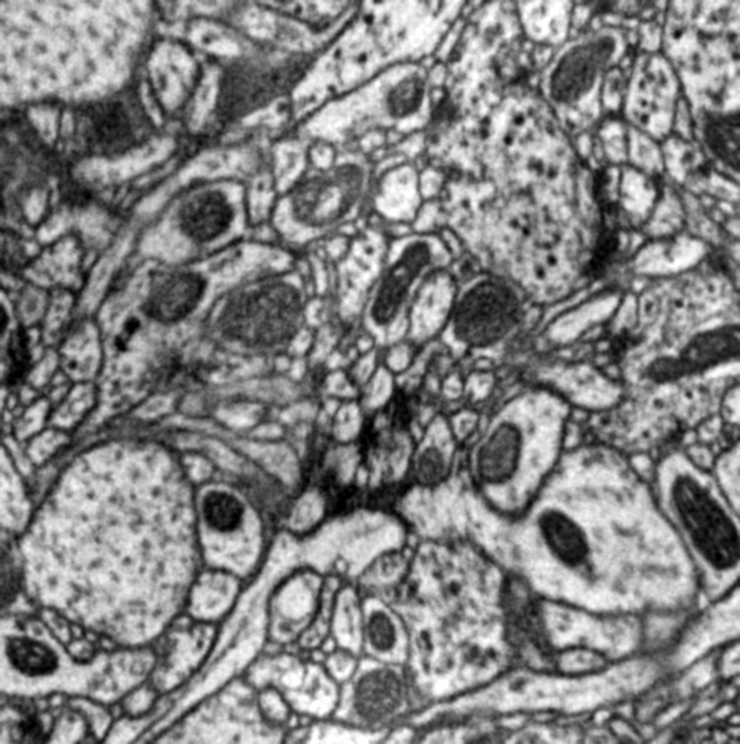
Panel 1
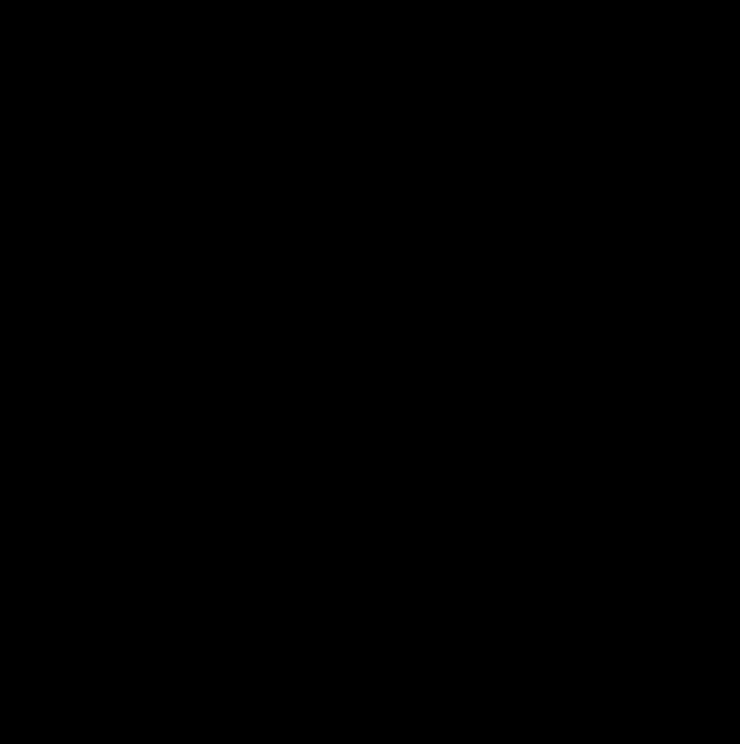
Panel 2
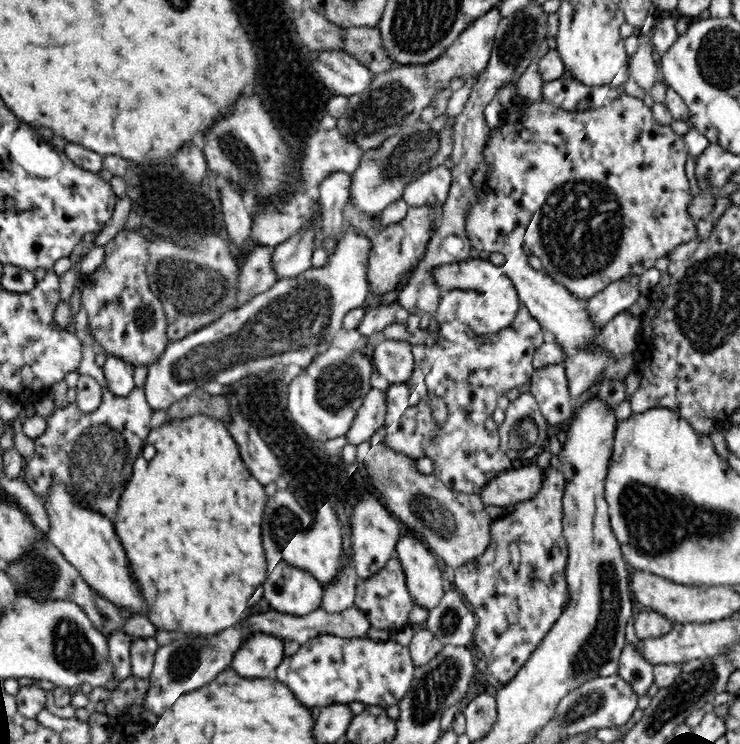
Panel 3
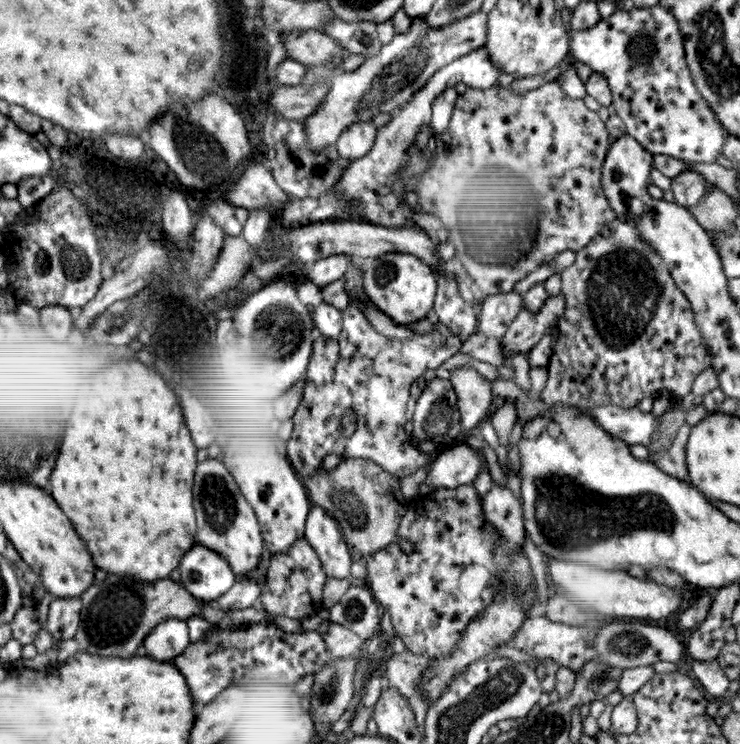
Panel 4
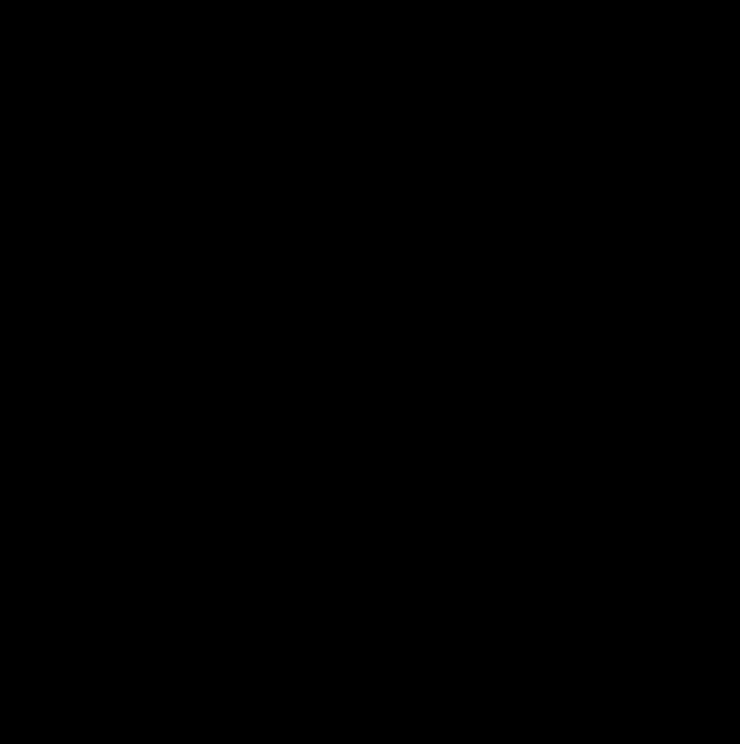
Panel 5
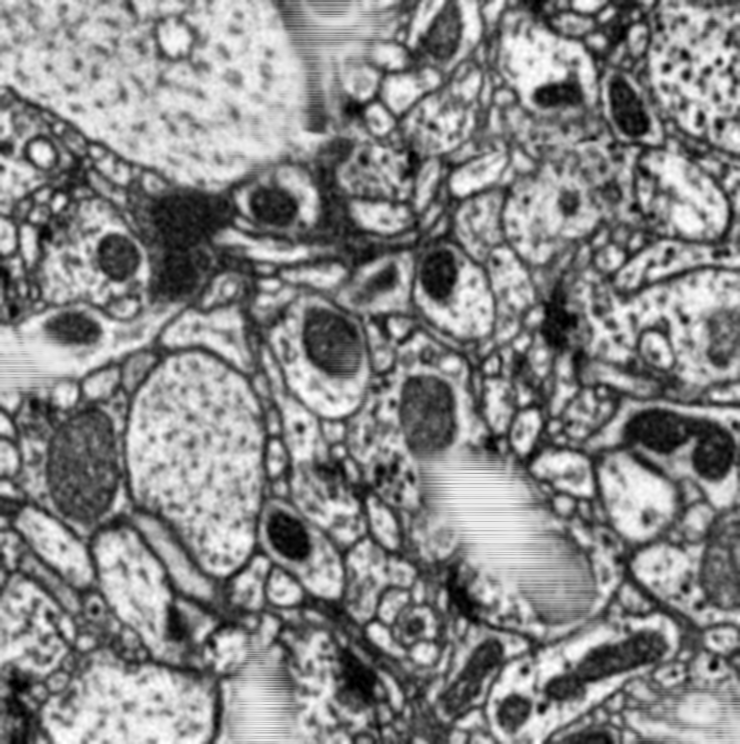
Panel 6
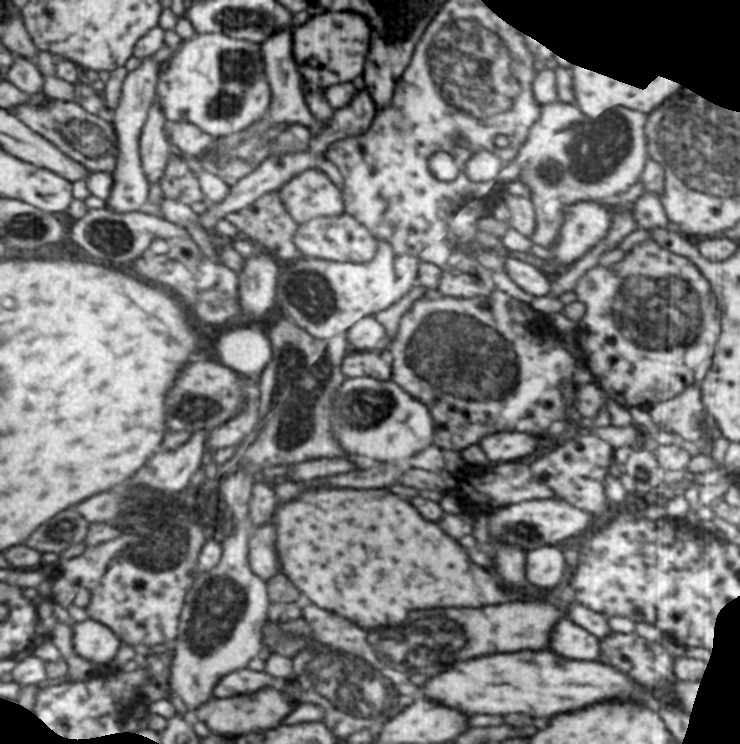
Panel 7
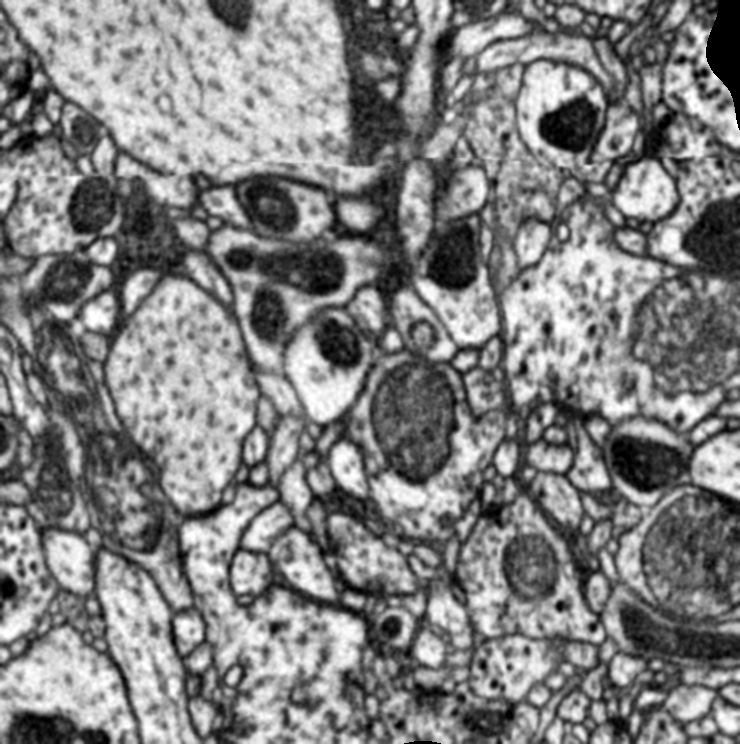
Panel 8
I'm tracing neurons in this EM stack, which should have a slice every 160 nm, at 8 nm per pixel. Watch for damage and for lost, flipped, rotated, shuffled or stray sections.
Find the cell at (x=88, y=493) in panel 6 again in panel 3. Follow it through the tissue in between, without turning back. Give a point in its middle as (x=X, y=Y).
(x=92, y=455)

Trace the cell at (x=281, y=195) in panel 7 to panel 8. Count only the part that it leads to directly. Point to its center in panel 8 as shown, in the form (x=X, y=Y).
(x=531, y=240)

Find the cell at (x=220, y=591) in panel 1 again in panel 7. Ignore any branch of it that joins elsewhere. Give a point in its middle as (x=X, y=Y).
(x=544, y=567)

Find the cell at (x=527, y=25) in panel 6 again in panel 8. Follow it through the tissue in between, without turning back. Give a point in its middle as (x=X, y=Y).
(x=560, y=113)

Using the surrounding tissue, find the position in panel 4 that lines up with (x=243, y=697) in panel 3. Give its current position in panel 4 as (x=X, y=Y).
(x=149, y=676)

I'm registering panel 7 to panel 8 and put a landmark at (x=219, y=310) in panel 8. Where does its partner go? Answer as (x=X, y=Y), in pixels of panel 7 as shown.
(x=318, y=479)

